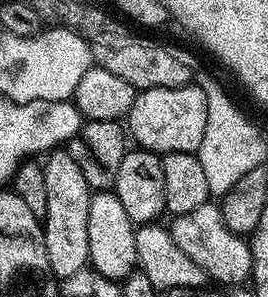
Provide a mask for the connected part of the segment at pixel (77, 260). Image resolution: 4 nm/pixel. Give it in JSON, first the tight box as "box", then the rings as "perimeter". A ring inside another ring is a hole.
{"box":[42,149,92,280],"perimeter":[[[67,149],[52,150],[42,167],[47,193],[47,214],[43,223],[46,252],[51,270],[59,279],[65,280],[89,263],[89,204],[92,189],[86,184],[81,168]]]}

